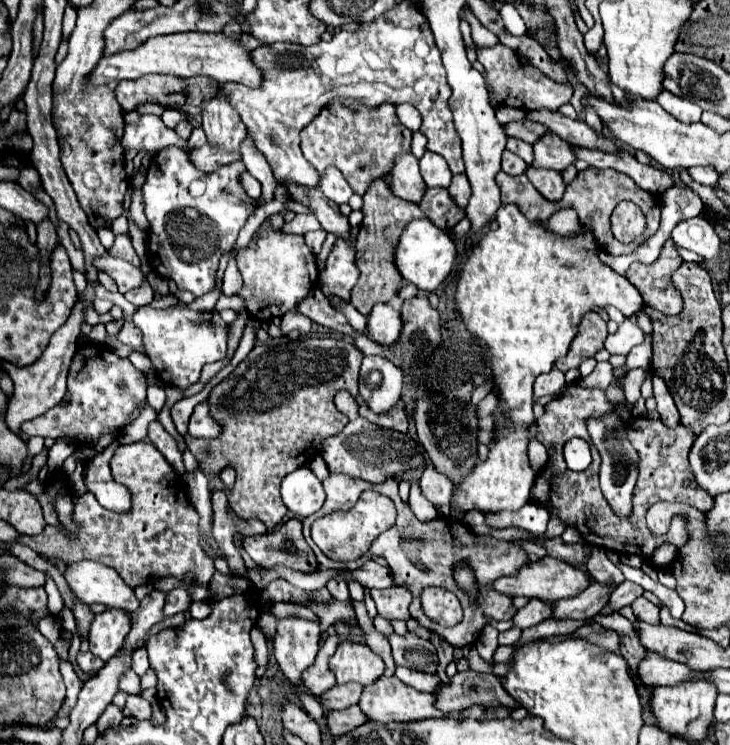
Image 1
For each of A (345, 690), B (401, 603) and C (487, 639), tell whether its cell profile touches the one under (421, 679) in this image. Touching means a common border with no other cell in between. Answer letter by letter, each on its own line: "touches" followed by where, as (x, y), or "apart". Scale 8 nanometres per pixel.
A: apart
B: apart
C: apart

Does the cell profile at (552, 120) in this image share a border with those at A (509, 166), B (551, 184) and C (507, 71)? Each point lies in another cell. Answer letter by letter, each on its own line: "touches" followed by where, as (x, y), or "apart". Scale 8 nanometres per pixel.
A: apart
B: apart
C: touches (542, 108)

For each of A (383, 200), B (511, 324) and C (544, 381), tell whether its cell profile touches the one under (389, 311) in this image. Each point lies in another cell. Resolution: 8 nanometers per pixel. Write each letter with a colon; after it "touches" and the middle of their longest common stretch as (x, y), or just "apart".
A: touches (377, 303)
B: apart
C: apart

